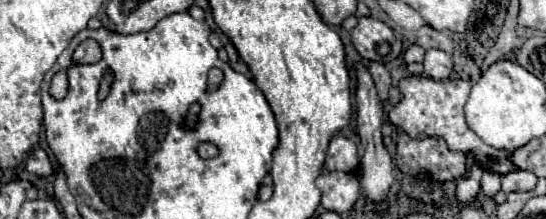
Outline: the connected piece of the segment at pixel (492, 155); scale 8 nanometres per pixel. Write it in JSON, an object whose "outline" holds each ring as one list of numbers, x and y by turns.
{"outline":[[411,75,399,81,399,91,401,91,401,101,389,111,389,121,403,129,409,137,413,139,427,139,427,137,443,137,453,151,465,151,471,153,483,169,493,171,493,173,509,173,515,169,515,165,509,161,509,153,489,147,465,123,465,113,463,107,467,103,471,83,463,79,455,81,435,81,425,75]]}

